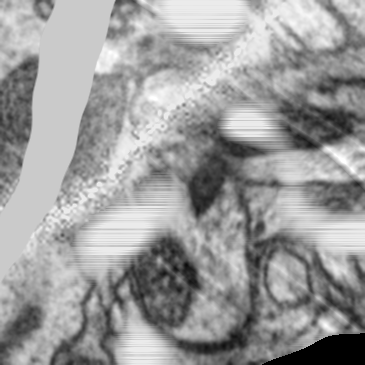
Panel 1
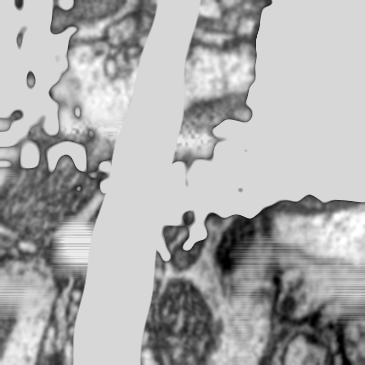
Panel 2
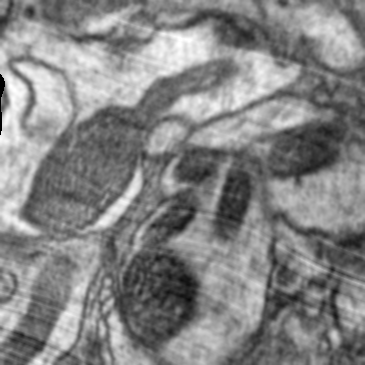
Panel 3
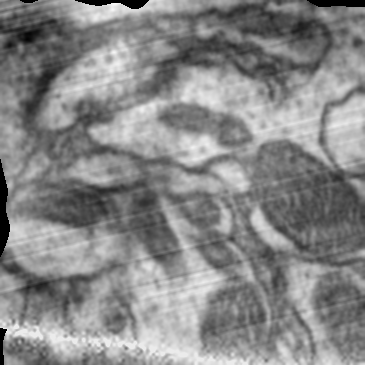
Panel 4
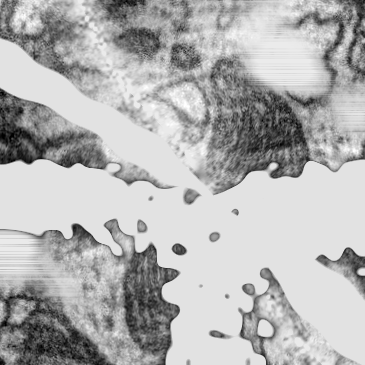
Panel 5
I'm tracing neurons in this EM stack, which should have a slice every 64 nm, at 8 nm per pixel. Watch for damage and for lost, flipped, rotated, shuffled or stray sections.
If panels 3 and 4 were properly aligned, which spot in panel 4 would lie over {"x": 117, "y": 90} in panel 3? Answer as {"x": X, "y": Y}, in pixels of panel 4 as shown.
{"x": 278, "y": 123}

